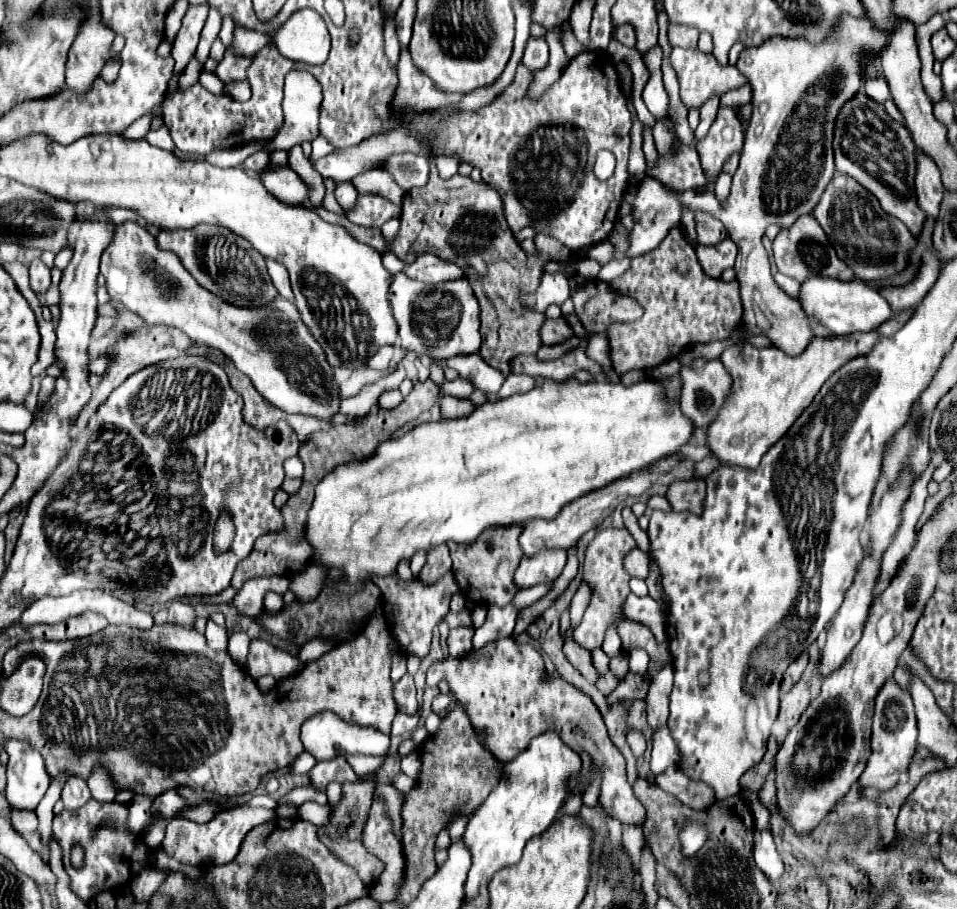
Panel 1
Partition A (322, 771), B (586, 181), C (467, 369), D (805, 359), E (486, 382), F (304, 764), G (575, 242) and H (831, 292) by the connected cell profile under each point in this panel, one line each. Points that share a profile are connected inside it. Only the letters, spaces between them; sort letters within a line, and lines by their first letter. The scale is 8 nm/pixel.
A
B G
C E
D
F
H

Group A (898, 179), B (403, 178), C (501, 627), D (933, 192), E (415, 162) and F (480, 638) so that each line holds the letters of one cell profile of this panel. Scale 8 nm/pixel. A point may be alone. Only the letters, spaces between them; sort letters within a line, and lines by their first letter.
A
B E
C F
D

